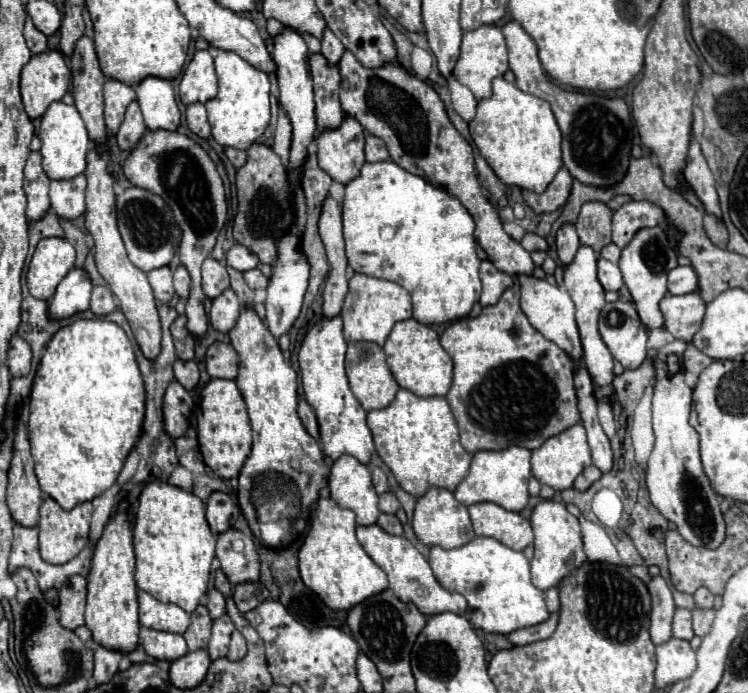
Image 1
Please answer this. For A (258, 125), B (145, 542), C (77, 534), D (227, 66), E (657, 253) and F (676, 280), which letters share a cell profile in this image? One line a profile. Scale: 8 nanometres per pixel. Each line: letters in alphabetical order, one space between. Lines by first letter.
A D
B
C
E
F

